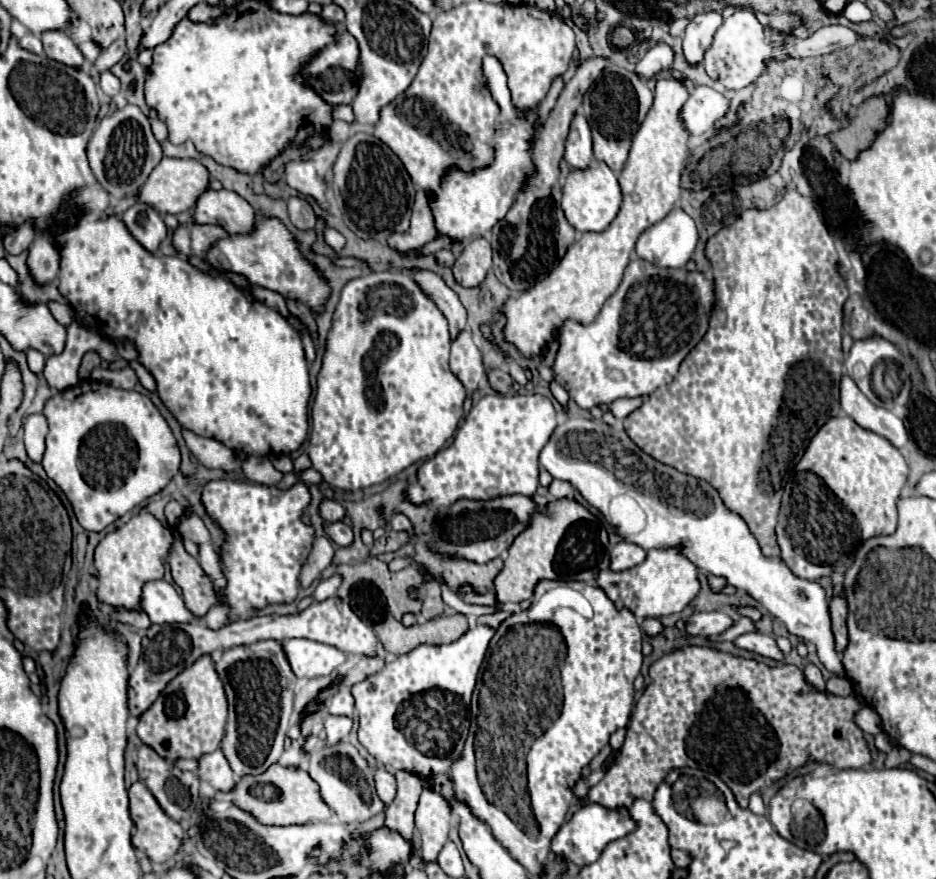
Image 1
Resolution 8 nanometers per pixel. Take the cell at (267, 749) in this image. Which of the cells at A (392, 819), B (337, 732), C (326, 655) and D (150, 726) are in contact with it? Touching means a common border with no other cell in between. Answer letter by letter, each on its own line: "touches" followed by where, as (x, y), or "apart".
A: apart
B: apart
C: touches (288, 661)
D: touches (226, 700)

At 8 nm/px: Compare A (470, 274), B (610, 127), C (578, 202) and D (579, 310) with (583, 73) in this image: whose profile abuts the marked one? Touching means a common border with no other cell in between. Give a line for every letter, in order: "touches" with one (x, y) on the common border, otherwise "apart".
A: touches (491, 249)
B: touches (591, 84)
C: touches (564, 213)
D: touches (550, 271)

